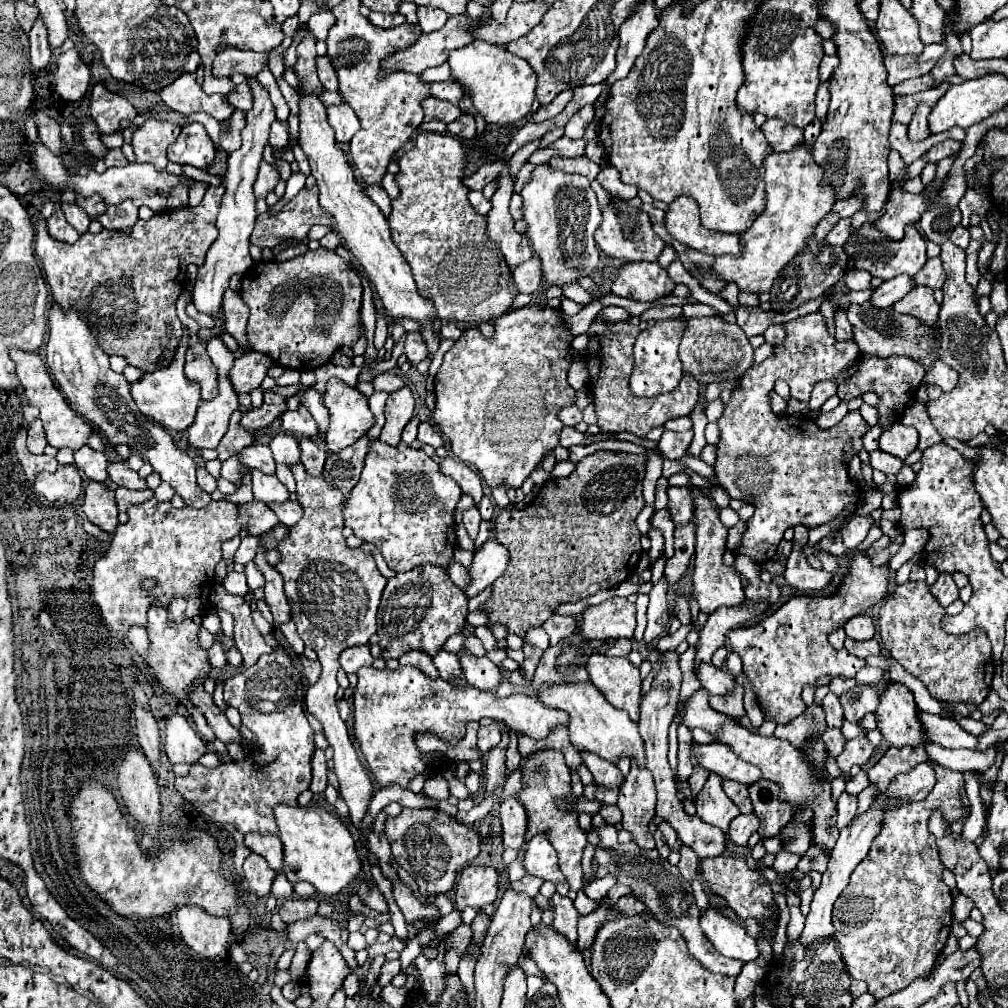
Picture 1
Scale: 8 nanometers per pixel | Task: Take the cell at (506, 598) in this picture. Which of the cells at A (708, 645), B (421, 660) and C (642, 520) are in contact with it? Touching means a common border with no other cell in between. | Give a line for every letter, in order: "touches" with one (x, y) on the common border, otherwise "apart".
A: apart
B: apart
C: touches (635, 522)

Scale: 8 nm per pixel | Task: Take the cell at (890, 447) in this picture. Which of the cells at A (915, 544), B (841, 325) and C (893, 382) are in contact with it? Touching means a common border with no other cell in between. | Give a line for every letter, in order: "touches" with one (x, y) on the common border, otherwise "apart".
A: apart
B: apart
C: touches (892, 425)

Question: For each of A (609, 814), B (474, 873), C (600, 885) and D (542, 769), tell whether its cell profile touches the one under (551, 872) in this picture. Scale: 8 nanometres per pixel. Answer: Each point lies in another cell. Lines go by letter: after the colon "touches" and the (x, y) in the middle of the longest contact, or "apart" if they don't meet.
A: apart
B: apart
C: apart
D: touches (557, 857)

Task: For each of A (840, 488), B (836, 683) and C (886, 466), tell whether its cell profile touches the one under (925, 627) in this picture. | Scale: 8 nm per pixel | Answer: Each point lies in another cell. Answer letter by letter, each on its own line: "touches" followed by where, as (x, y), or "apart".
A: apart
B: apart
C: apart

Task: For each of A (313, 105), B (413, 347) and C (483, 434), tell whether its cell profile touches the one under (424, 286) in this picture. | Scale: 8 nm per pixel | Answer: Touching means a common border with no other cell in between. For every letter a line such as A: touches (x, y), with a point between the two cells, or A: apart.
A: touches (410, 269)
B: apart
C: touches (501, 314)

